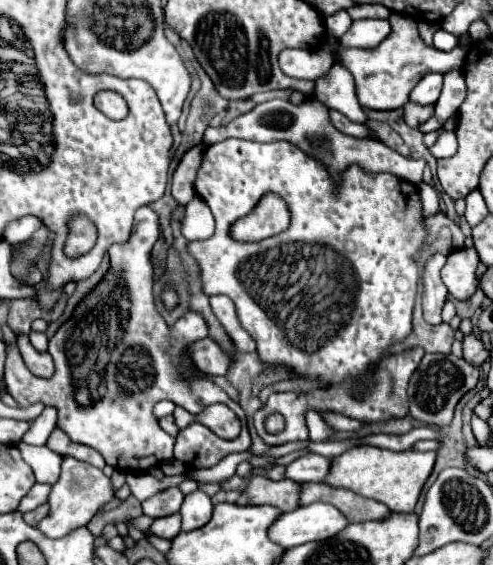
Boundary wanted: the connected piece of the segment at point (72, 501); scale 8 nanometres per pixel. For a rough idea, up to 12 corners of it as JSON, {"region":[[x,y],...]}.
{"region":[[61,457],[49,493],[47,537],[85,527],[115,497],[93,465]]}

